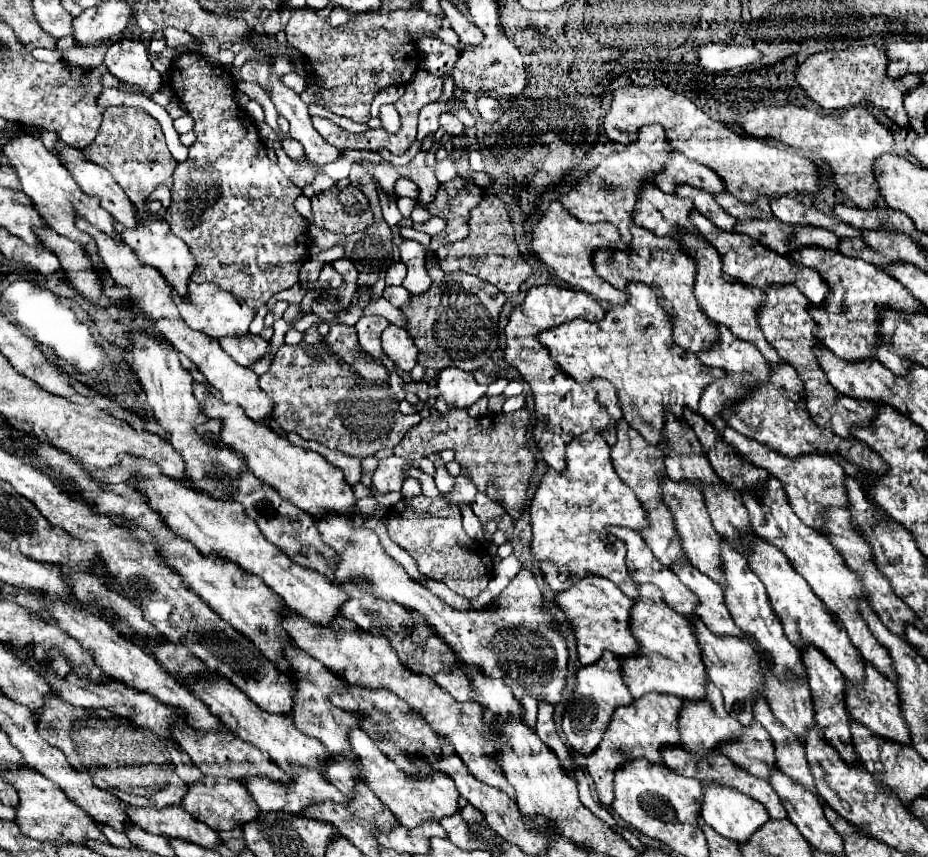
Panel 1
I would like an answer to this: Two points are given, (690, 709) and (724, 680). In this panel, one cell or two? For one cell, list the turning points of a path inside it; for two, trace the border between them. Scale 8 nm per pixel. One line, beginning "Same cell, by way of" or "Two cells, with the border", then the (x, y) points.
Two cells, with the border (706, 677), (709, 677), (713, 684), (721, 691), (727, 712), (743, 725)

